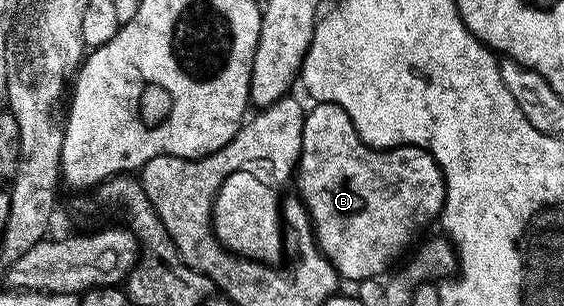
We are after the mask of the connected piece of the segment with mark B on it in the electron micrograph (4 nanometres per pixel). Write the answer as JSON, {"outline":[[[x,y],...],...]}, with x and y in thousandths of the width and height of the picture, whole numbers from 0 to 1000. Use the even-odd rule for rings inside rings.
{"outline":[[[557,333],[541,369],[541,405],[537,408],[537,454],[534,461],[534,510],[527,516],[523,549],[523,588],[527,585],[527,624],[534,634],[534,650],[541,660],[541,676],[548,686],[548,716],[555,725],[553,778],[560,781],[564,814],[576,830],[580,853],[596,879],[599,902],[606,915],[626,912],[667,912],[681,902],[691,882],[690,859],[697,859],[725,807],[725,791],[732,781],[738,755],[746,755],[761,725],[773,719],[780,706],[789,667],[789,582],[782,562],[782,546],[771,526],[764,497],[754,493],[748,480],[686,480],[670,487],[652,480],[637,448],[629,408],[622,408],[622,382],[601,343],[592,337]]]}

